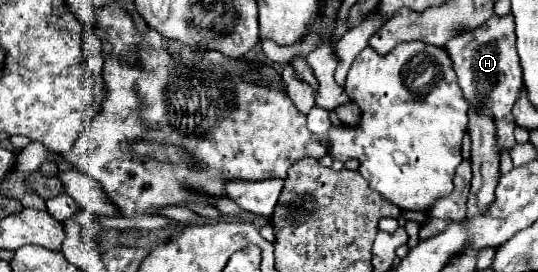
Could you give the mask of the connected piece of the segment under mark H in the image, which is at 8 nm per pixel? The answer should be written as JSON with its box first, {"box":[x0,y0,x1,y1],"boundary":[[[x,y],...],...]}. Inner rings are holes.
{"box":[444,16,522,148],"boundary":[[[492,16],[480,28],[454,36],[444,46],[452,58],[454,70],[458,74],[460,88],[464,98],[468,100],[470,108],[474,104],[486,104],[492,112],[498,128],[498,148],[512,148],[514,140],[514,118],[512,118],[512,104],[518,98],[522,88],[522,74],[520,74],[520,58],[516,54],[516,34],[514,34],[514,18],[508,16]]]}

